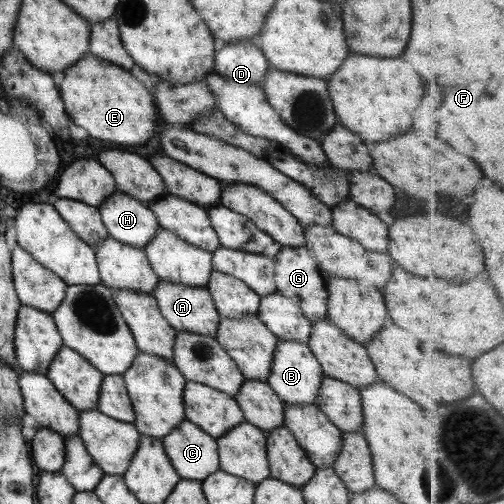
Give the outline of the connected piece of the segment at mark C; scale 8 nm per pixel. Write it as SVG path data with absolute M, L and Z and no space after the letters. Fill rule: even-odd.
M185 418L161 441L164 453L180 479L201 482L218 469L215 439Z

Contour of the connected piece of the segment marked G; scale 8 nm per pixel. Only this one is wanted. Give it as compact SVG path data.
M281 246L273 259L276 292L293 301L309 322L325 319L328 292L325 276L318 268L317 259L304 246Z

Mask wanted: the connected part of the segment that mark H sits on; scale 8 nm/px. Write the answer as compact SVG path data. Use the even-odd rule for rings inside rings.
M125 193L110 194L97 208L108 236L133 248L143 249L160 228L146 204Z

